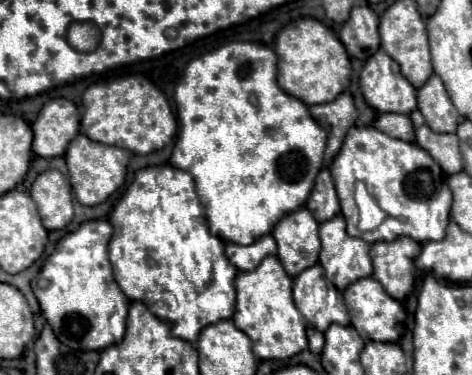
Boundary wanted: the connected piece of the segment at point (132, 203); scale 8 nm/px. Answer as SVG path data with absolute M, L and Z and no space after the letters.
M170 164L148 166L138 170L132 184L110 212L108 220L114 228L108 246L110 264L120 290L130 300L144 302L160 320L172 322L172 334L176 338L196 342L204 326L234 316L234 276L238 276L238 270L236 266L232 266L232 262L228 262L224 254L224 242L208 232L208 224L202 214L202 204L196 194L194 178L188 172Z

